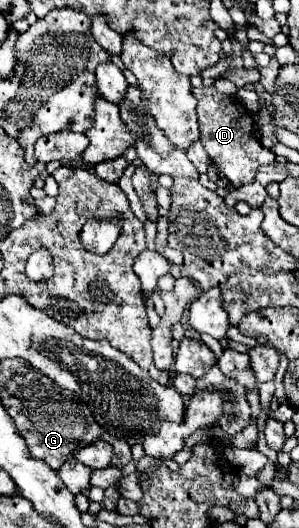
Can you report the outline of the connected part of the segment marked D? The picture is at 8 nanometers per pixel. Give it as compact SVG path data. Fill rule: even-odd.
M192 87L192 95L198 99L198 117L202 127L202 145L210 155L212 163L220 169L220 173L234 185L246 185L254 181L254 175L260 165L268 165L276 159L276 155L266 149L256 137L252 113L244 109L244 105L234 95L224 95L216 91L216 87Z

